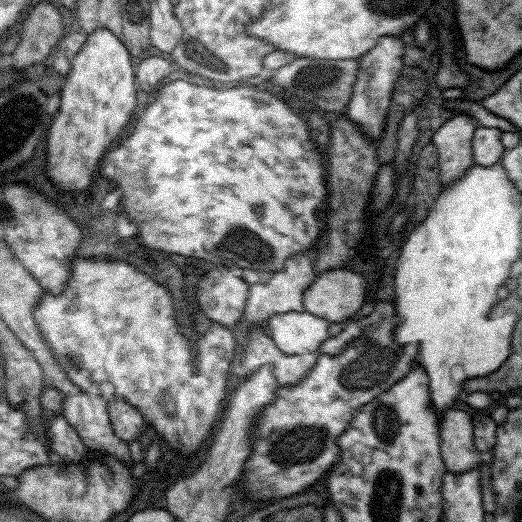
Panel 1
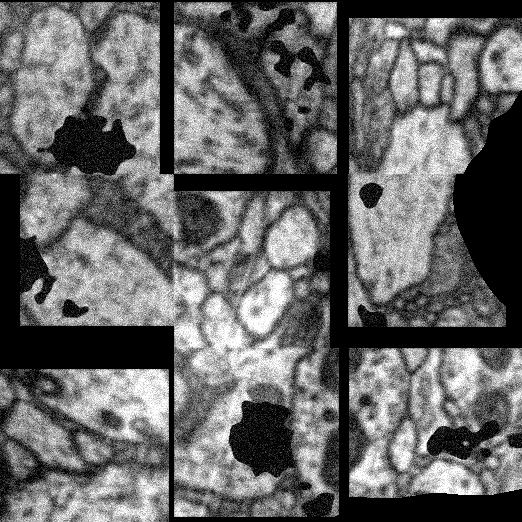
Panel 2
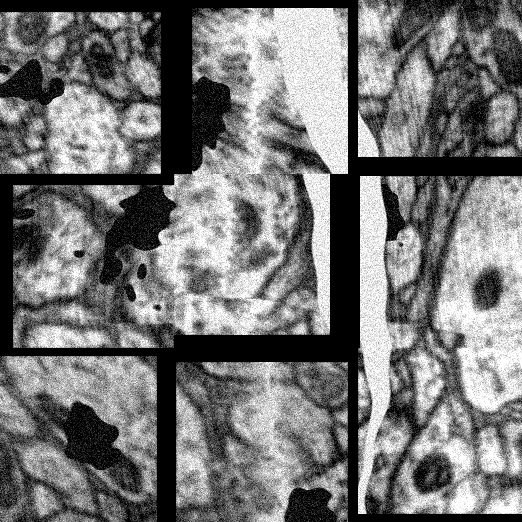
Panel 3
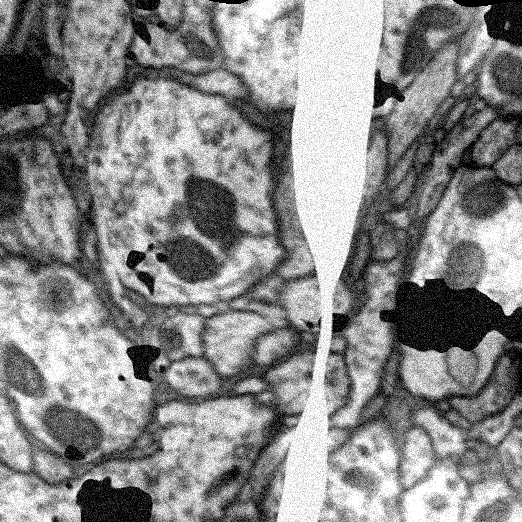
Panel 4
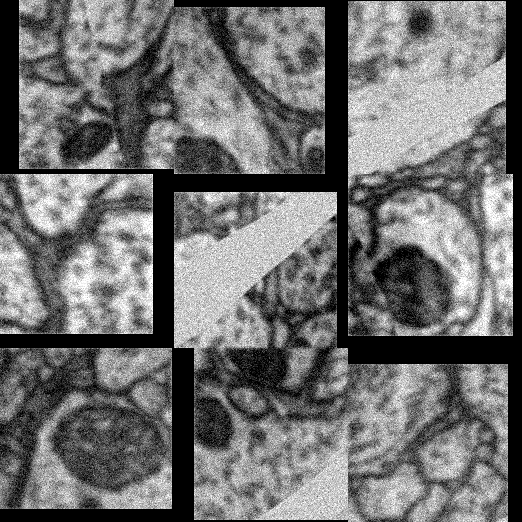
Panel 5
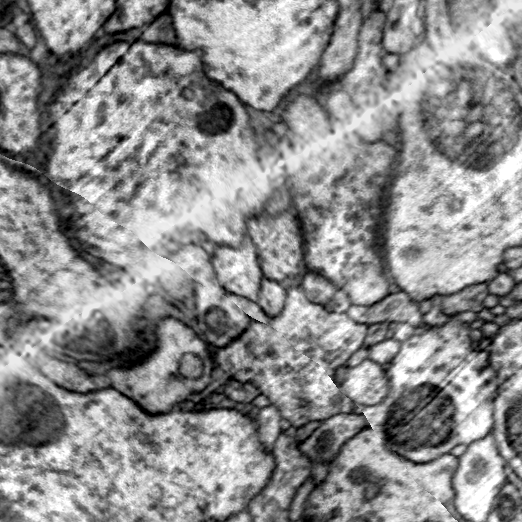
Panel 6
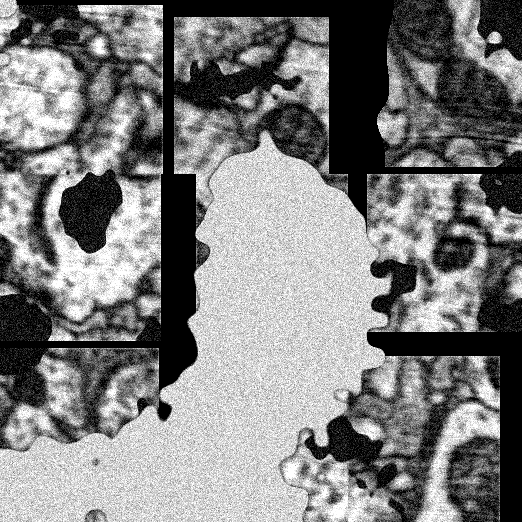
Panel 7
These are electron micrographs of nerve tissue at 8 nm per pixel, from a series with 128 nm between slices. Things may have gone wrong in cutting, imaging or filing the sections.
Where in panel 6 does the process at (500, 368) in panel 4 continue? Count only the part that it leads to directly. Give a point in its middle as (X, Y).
(470, 299)

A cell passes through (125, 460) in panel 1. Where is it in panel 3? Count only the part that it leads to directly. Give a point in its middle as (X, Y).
(45, 462)

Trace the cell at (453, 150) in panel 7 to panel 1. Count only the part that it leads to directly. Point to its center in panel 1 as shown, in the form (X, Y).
(126, 423)

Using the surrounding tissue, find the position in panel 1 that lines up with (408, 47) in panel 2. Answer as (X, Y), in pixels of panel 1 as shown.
(468, 104)

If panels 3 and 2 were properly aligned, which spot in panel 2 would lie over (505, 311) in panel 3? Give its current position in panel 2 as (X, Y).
(406, 174)

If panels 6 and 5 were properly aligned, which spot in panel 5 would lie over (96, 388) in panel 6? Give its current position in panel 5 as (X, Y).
(259, 401)

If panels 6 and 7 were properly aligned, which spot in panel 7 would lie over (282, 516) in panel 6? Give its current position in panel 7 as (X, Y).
(115, 164)

